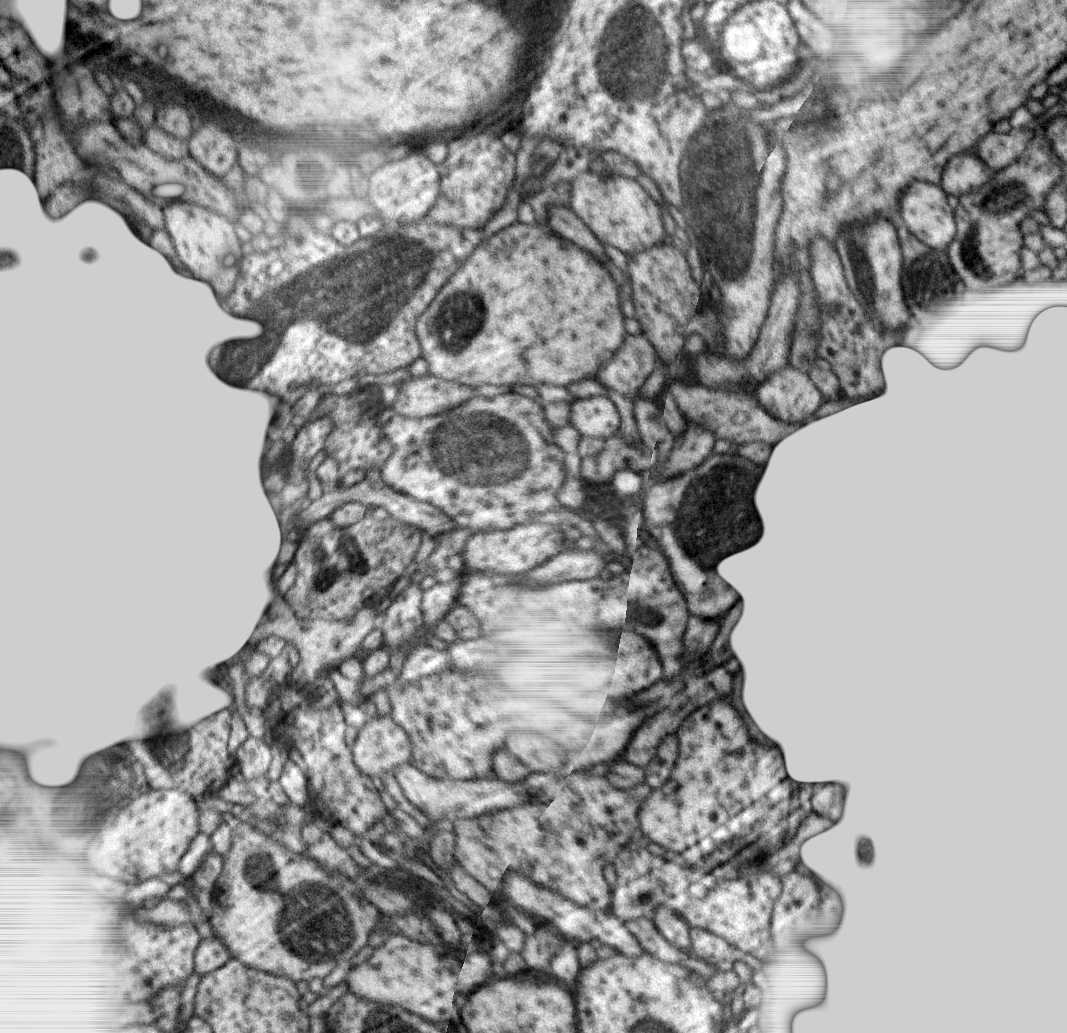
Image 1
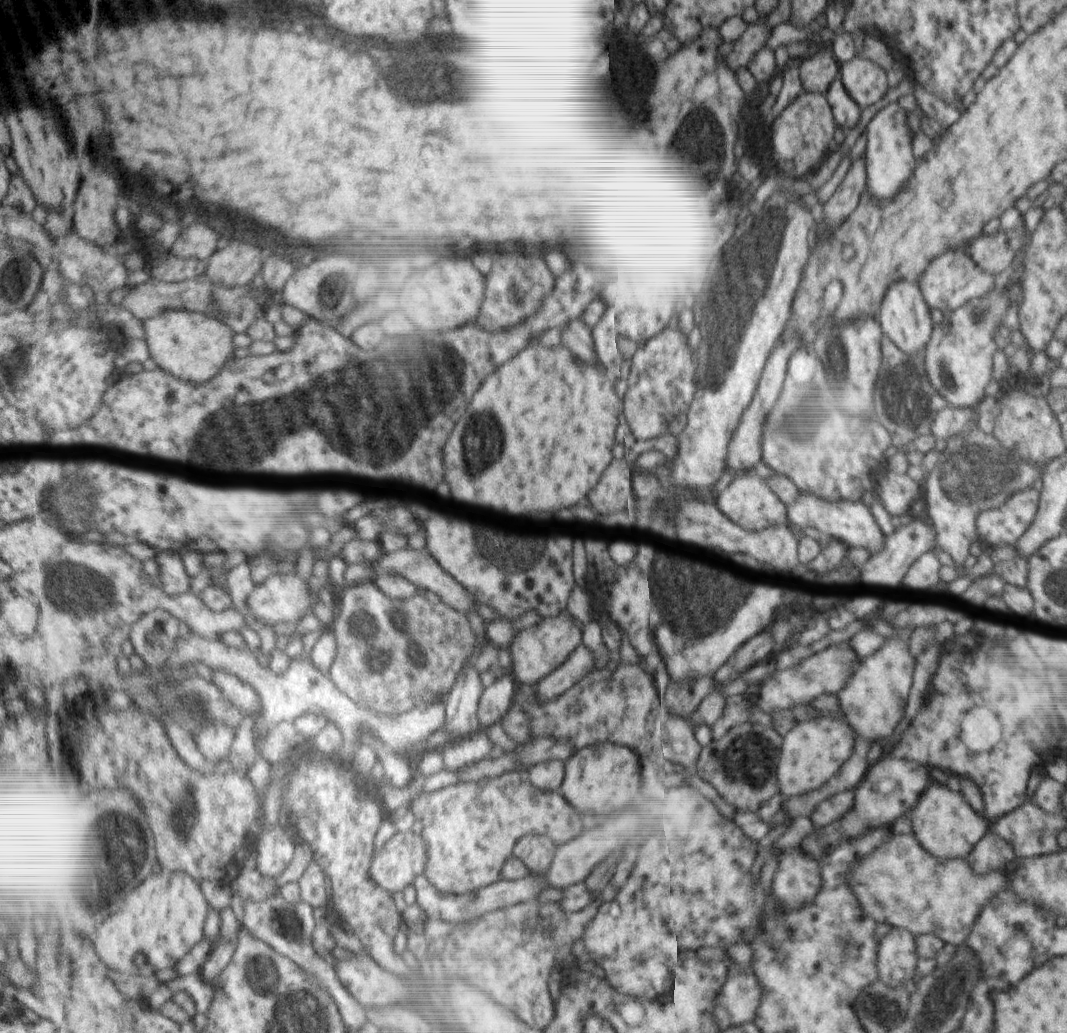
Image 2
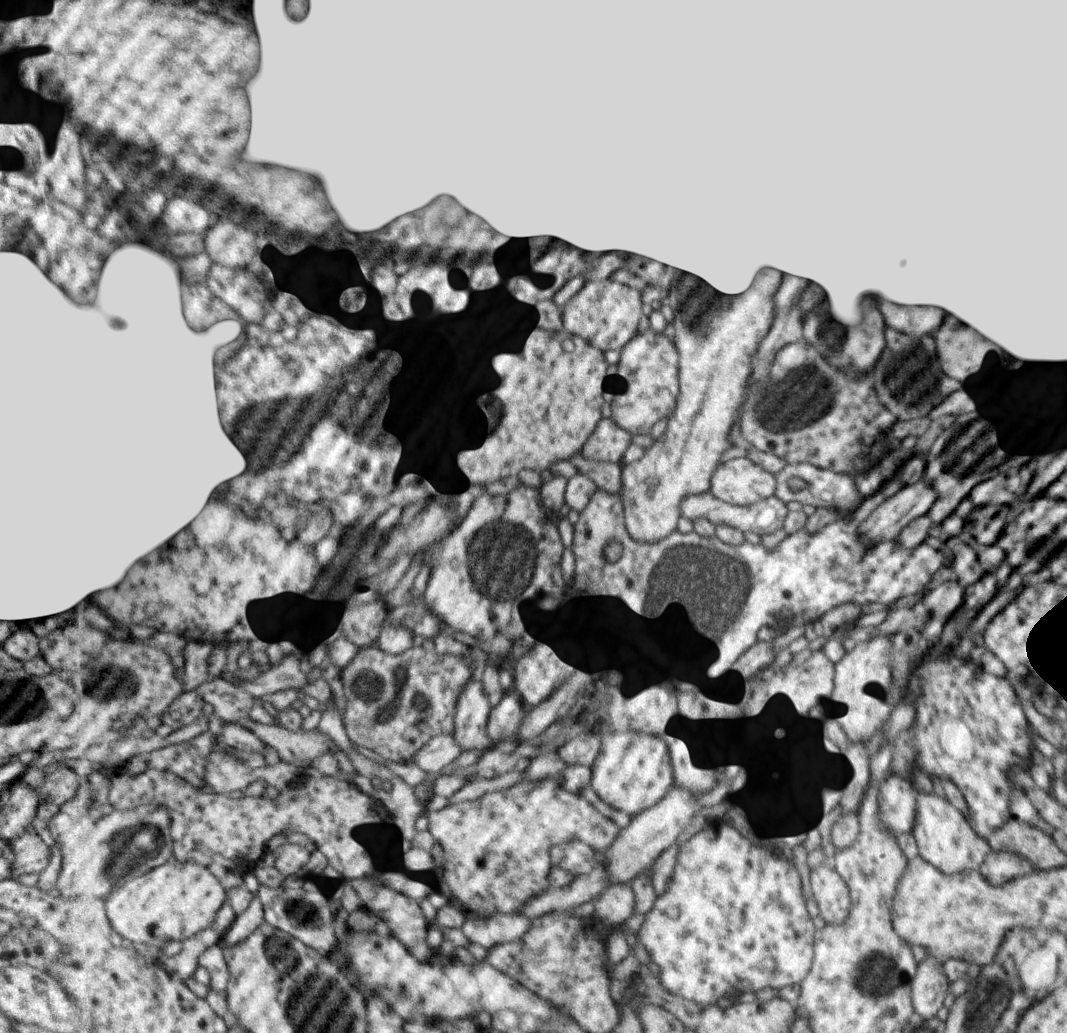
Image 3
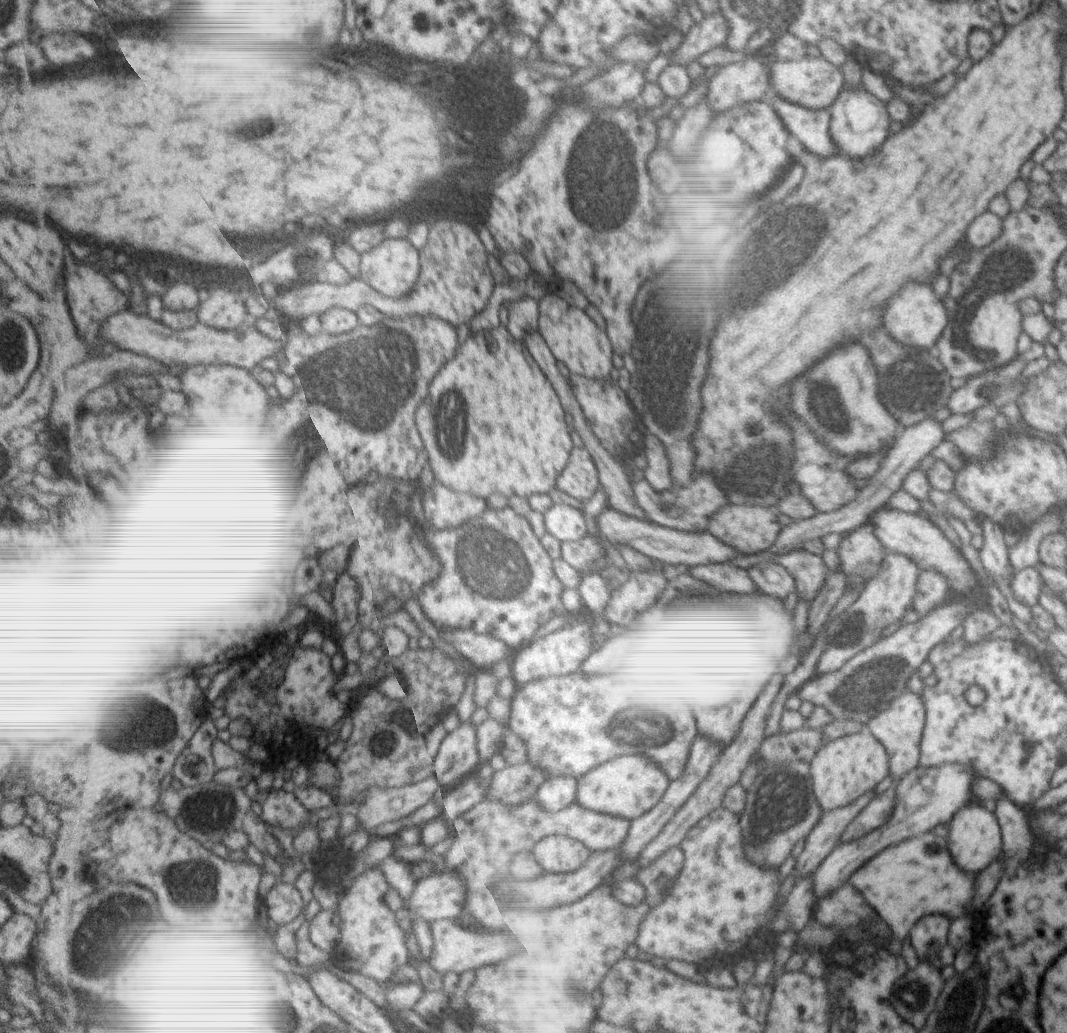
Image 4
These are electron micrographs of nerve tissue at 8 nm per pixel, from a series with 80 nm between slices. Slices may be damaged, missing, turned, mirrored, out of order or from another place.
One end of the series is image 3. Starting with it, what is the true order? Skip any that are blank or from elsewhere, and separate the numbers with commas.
3, 2, 1, 4

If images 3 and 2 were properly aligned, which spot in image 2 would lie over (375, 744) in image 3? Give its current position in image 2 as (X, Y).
(365, 699)

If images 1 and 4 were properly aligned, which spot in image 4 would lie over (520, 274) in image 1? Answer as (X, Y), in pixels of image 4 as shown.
(494, 376)

